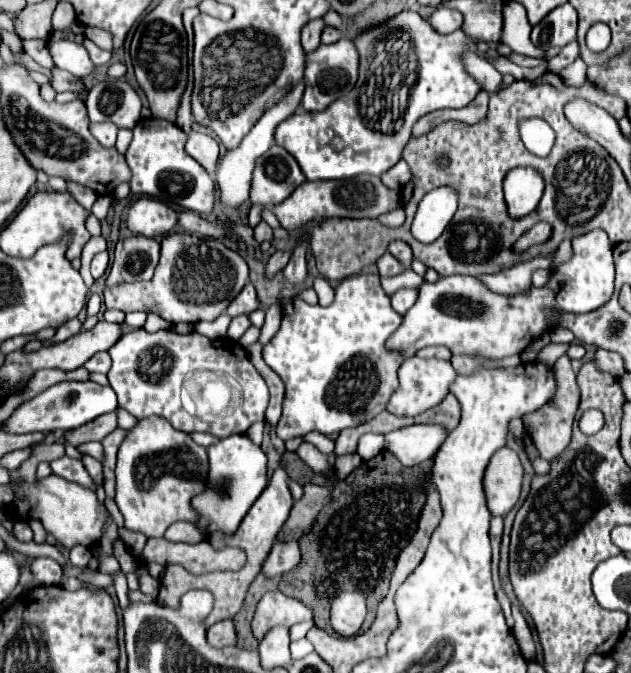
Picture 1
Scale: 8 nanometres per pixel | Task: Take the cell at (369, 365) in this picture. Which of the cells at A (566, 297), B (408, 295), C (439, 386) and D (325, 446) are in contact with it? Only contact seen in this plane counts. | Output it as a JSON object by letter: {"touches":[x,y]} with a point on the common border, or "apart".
{"A":{"touches":[387,339]},"B":{"touches":[393,308]},"C":{"touches":[397,386]},"D":{"touches":[315,431]}}

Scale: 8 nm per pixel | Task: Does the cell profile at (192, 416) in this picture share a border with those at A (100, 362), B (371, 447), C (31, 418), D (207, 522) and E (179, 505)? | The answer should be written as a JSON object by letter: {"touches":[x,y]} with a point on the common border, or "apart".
{"A":{"touches":[110,361]},"B":"apart","C":{"touches":[115,394]},"D":{"touches":[232,435]},"E":{"touches":[166,419]}}

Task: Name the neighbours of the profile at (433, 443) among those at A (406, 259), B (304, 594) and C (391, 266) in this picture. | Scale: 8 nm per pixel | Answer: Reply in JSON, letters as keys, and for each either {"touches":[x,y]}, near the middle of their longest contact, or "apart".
{"A":"apart","B":{"touches":[401,462]},"C":"apart"}

